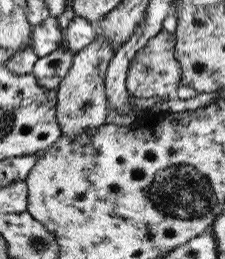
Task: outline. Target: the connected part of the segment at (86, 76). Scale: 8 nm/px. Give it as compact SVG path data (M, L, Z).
M94 37L92 42L73 54L71 65L60 84L54 89L56 95L55 118L61 135L76 137L94 133L104 125L108 109L104 92L104 75L113 54L122 44L109 43L102 37Z

